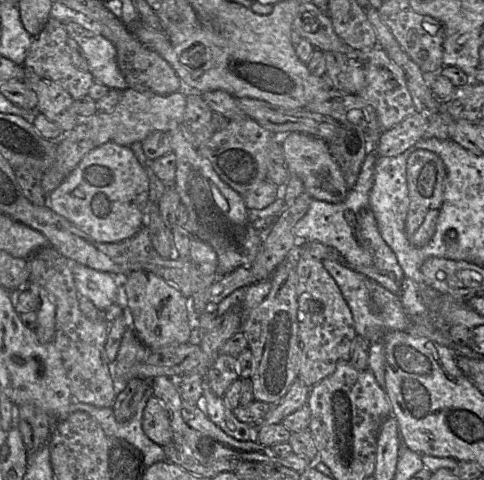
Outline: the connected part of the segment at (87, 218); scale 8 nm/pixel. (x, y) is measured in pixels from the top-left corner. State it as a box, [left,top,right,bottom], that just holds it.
[47,142,150,243]

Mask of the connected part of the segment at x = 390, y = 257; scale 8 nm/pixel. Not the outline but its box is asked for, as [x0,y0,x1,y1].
[293,153,404,297]

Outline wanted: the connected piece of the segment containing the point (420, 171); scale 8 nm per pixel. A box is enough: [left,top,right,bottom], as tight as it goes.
[405,150,447,247]

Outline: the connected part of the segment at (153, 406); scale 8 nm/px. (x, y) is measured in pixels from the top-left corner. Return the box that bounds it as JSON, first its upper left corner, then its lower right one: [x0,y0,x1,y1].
[143,394,173,447]

